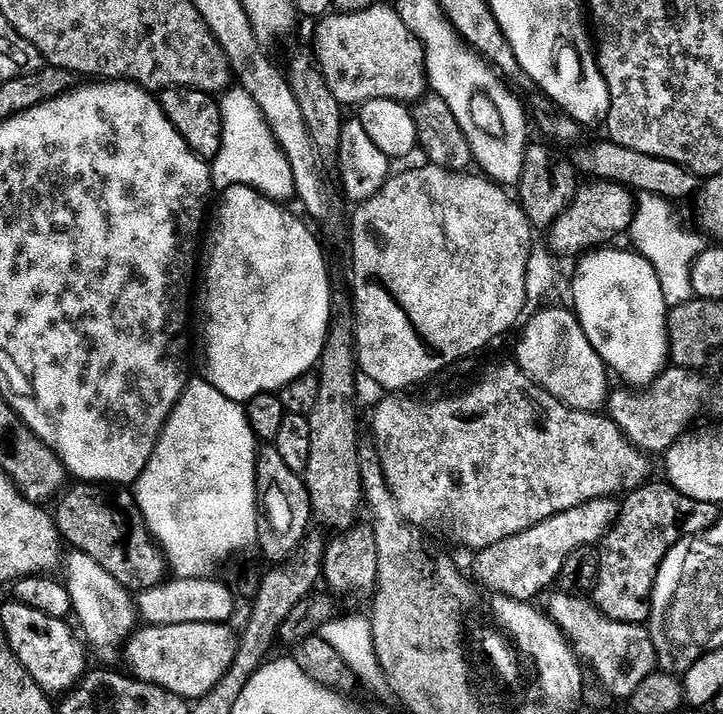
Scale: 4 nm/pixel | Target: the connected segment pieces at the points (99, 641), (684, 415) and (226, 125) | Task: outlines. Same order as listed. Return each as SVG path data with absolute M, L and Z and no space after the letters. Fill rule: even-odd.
M73 551L72 557L67 557L68 580L66 587L72 595L72 611L75 619L80 619L79 627L82 636L89 645L96 648L116 648L127 645L130 637L138 628L138 608L128 589L124 588L94 558L86 554ZM132 599L132 600L131 600ZM84 627L84 632L83 628ZM92 643L92 644L91 644Z
M672 368L662 372L653 385L643 390L613 391L606 405L607 415L639 451L663 454L679 436L693 427L696 407L704 396L704 388L696 381L696 376L695 371Z
M236 86L231 90L225 91L219 97L220 113L222 114L222 146L218 150L216 159L211 161L212 183L217 189L227 190L230 188L244 186L252 188L256 192L261 192L263 196L268 196L277 202L286 202L290 197L296 196L296 183L290 162L286 154L278 146L262 110L258 110L258 102L246 94L246 90Z

